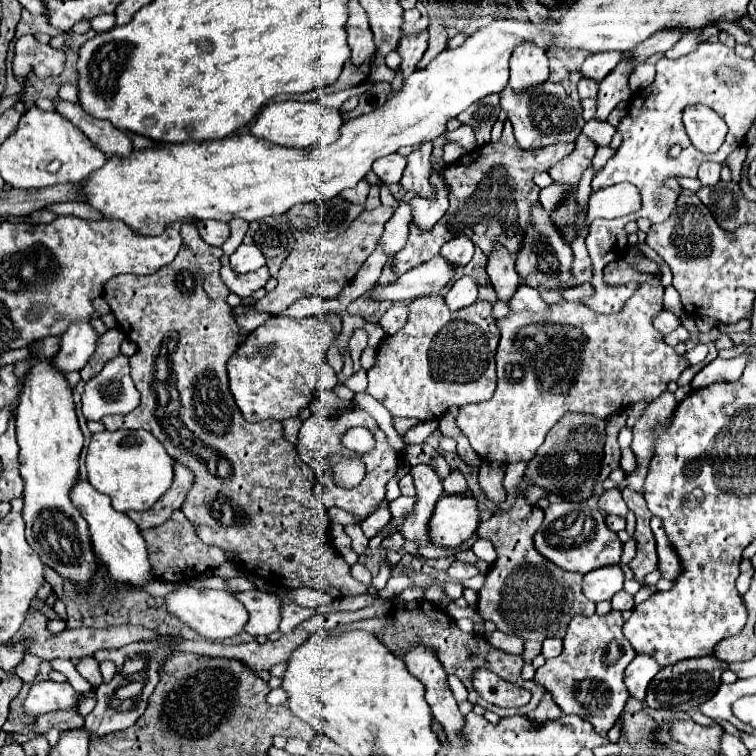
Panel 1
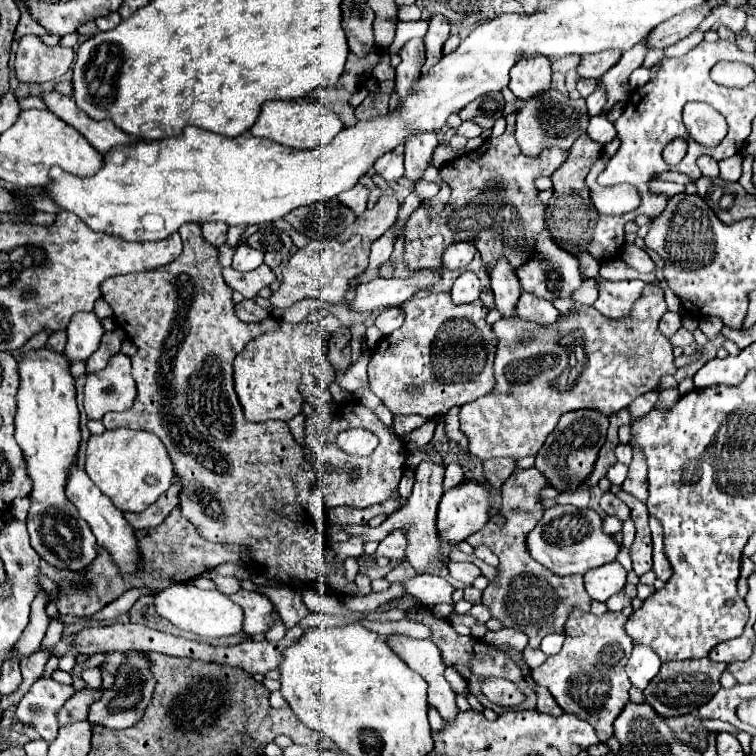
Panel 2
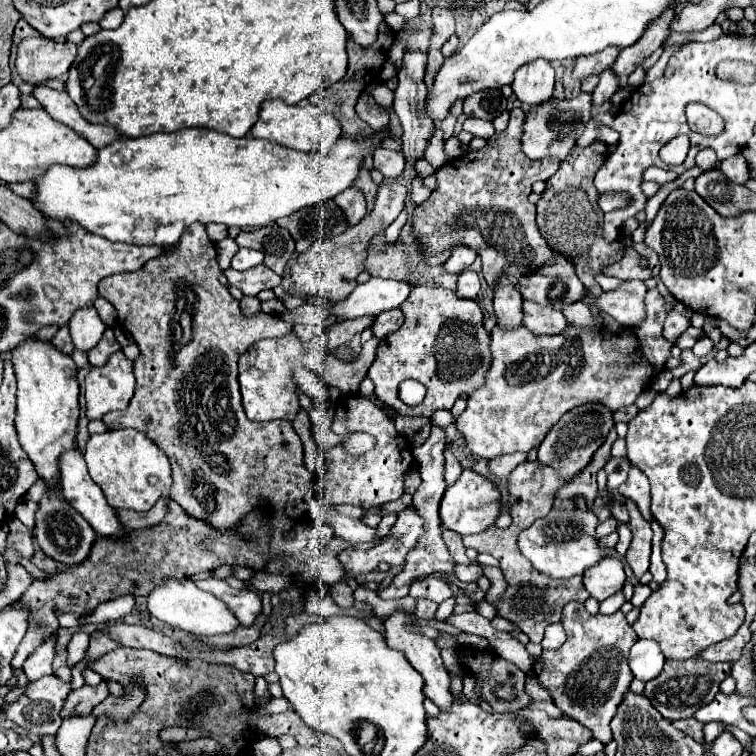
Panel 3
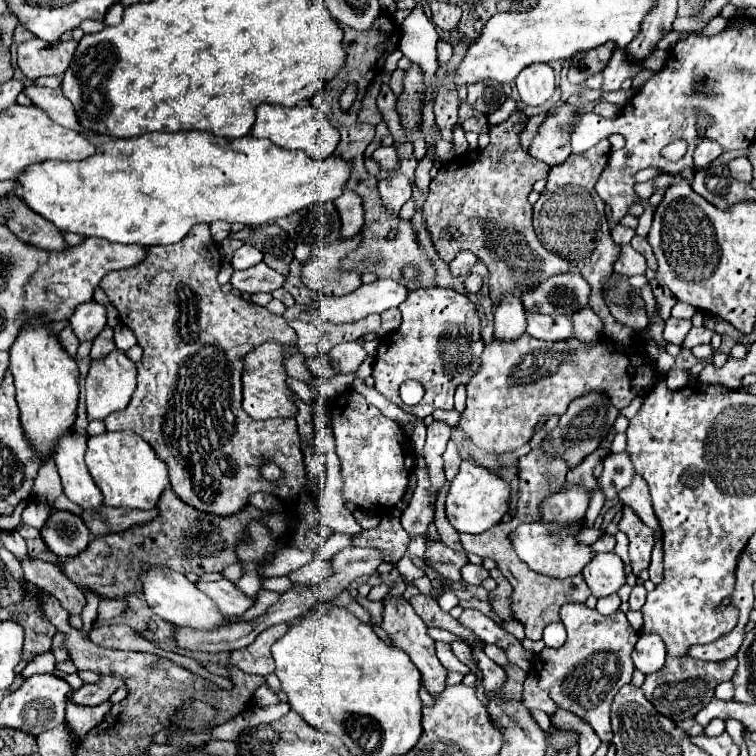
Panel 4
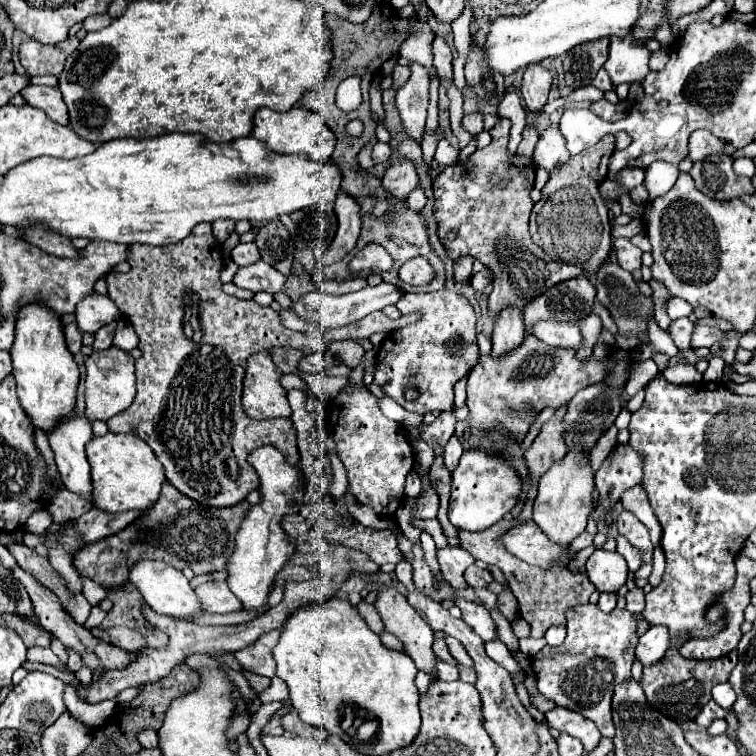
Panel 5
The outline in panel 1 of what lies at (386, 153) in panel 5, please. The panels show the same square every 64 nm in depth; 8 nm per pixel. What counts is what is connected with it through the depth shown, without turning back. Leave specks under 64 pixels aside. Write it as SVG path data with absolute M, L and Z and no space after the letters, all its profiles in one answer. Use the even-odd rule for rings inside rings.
M390 154L386 158L380 158L374 162L372 172L384 182L384 184L392 184L398 182L402 178L402 170L406 166L406 158L400 154Z

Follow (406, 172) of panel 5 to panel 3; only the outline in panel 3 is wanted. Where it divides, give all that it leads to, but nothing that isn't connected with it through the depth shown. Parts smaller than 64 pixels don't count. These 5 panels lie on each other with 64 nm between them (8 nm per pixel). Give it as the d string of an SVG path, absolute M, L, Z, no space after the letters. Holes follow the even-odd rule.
M402 182L382 184L378 188L378 198L376 198L376 206L374 206L372 214L364 216L364 220L358 226L348 228L346 232L342 232L336 238L326 238L326 240L314 242L308 252L298 256L298 262L292 268L294 288L304 292L304 294L310 294L310 296L328 298L332 302L344 300L358 286L356 278L364 270L362 264L364 264L364 258L366 258L368 242L372 240L374 234L378 234L382 228L386 228L388 224L392 224L396 220L396 216L404 208L404 200L406 200L408 192L410 190Z

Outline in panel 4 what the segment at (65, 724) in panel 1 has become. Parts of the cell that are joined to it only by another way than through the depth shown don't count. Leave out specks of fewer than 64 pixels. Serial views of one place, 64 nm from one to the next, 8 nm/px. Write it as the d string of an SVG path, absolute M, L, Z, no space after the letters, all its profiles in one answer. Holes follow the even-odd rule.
M102 676L96 684L84 684L82 688L72 692L72 700L76 704L84 704L84 706L96 706L106 702L120 686L124 684L122 676Z

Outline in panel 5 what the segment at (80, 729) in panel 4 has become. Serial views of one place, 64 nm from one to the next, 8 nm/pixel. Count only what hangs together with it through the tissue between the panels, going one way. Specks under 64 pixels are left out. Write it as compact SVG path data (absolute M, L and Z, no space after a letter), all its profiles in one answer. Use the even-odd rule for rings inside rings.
M66 682L66 688L64 688L64 702L66 702L66 708L72 712L72 716L80 718L90 728L104 724L116 712L116 706L118 706L116 700L102 700L100 704L90 706L78 698L76 688L70 682Z

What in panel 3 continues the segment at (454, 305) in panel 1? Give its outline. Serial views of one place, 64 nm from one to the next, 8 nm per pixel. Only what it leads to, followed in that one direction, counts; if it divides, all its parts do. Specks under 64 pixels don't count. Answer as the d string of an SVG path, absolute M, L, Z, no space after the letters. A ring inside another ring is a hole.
M472 270L462 272L460 278L458 278L458 290L456 290L456 294L458 294L460 298L470 298L470 300L474 300L474 298L478 296L478 292L480 292L478 274L472 272Z

